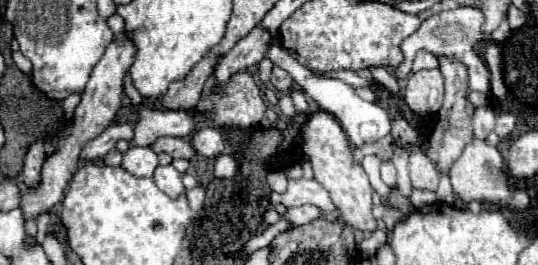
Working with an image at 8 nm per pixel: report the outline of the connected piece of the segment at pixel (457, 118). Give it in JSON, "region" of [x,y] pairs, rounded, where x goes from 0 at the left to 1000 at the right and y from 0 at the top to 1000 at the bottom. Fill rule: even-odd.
{"region":[[[816,211],[816,264],[827,287],[827,385],[812,430],[812,475],[797,521],[801,558],[797,558],[794,589],[809,611],[809,626],[820,649],[835,649],[838,619],[857,589],[864,551],[883,528],[883,506],[879,506],[879,475],[875,475],[875,438],[868,438],[868,423],[864,423],[864,385],[868,385],[868,355],[872,355],[864,242],[857,242],[846,211]]]}

